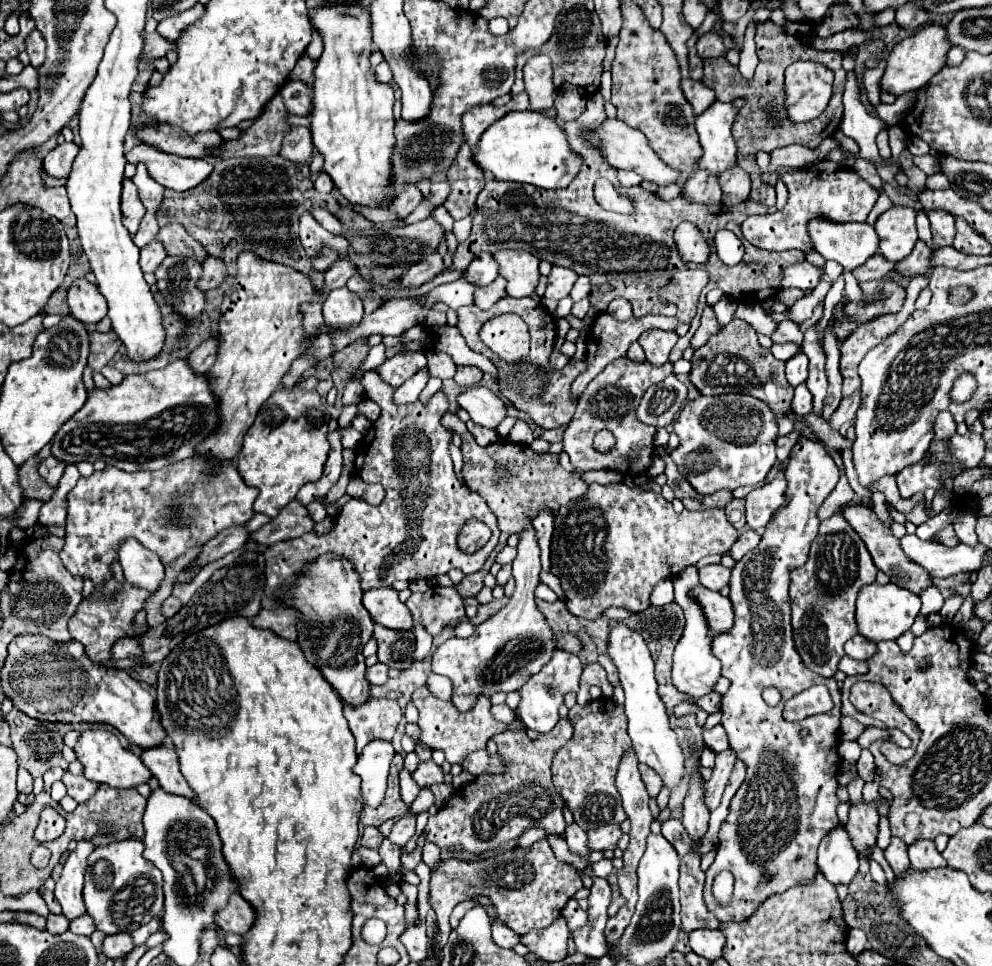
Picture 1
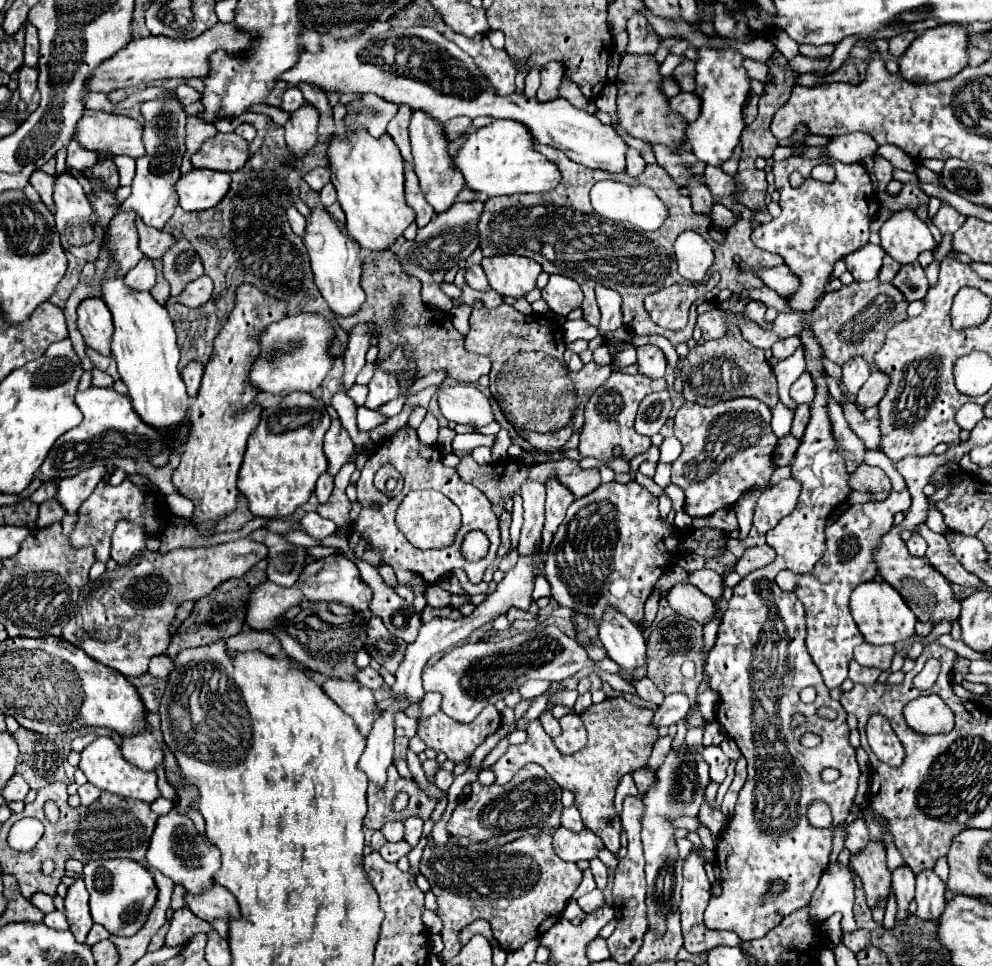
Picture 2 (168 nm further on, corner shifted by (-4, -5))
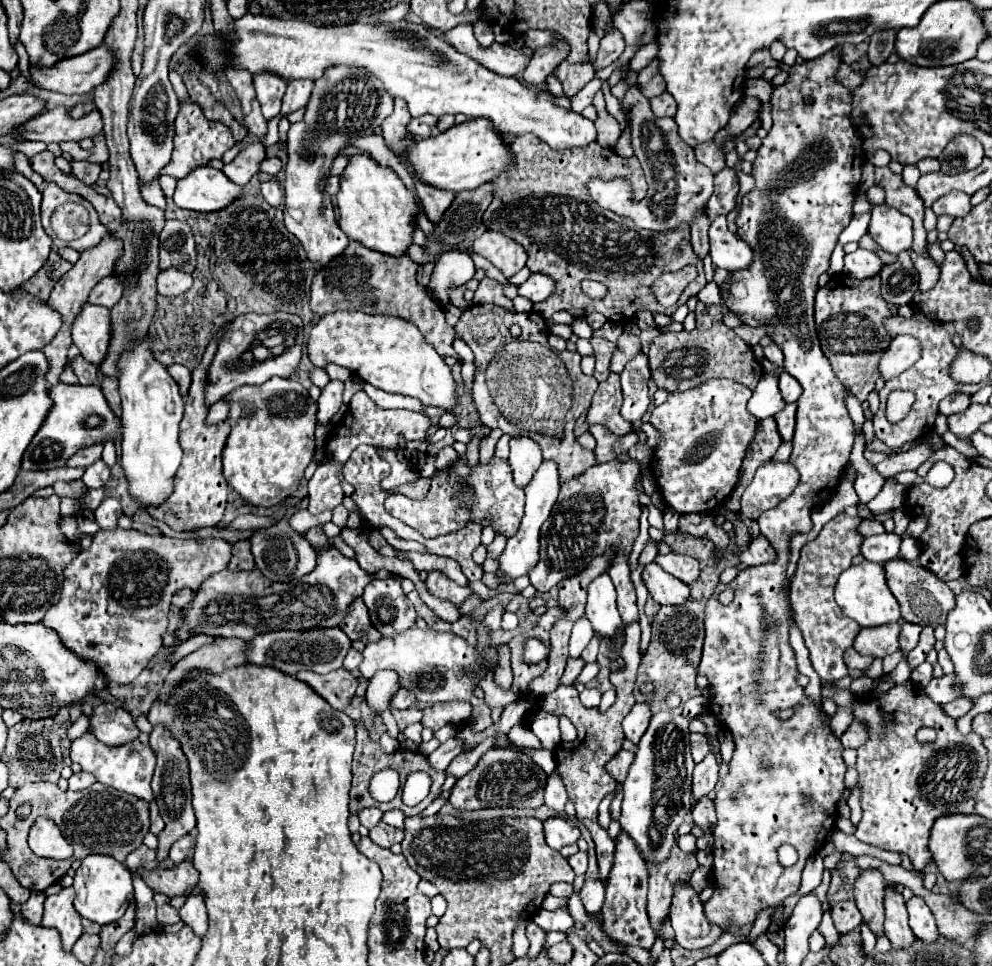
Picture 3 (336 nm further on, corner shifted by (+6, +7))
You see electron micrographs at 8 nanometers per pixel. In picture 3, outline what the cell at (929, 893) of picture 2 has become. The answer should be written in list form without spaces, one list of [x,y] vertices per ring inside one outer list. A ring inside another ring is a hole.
[[[912,897],[908,903],[908,913],[910,913],[910,927],[914,931],[916,937],[924,939],[924,941],[934,941],[938,937],[938,929],[936,929],[936,921],[934,915],[930,913],[930,907],[926,905],[926,901],[922,897]]]

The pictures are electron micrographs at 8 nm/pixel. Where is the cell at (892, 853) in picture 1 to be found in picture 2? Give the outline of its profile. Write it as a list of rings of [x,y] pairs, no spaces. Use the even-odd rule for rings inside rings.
[[[900,867],[892,871],[892,889],[896,893],[896,903],[898,903],[896,921],[906,923],[906,917],[910,915],[908,905],[914,899],[914,873],[910,867]]]

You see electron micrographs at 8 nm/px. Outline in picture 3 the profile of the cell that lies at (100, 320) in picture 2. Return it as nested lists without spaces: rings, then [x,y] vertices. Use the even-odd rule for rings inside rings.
[[[84,303],[72,325],[72,341],[82,357],[94,365],[106,355],[110,337],[110,313],[102,305]]]

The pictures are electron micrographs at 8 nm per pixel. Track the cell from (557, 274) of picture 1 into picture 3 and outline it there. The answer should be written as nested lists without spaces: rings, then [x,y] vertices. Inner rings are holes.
[[[532,273],[528,277],[528,281],[518,287],[518,295],[524,295],[532,303],[538,303],[538,301],[548,299],[554,293],[554,289],[556,289],[554,277],[550,277],[546,273]]]

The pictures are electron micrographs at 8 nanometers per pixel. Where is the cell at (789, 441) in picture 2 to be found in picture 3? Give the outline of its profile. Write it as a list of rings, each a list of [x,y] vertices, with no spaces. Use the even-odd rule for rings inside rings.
[[[774,417],[762,419],[762,421],[758,423],[756,437],[754,437],[754,441],[752,441],[752,445],[750,445],[746,457],[744,457],[742,471],[740,471],[740,481],[738,481],[738,485],[734,487],[734,493],[730,495],[730,499],[728,499],[728,503],[726,503],[728,509],[740,511],[740,495],[742,495],[744,489],[750,485],[750,481],[752,481],[754,473],[758,471],[758,467],[766,465],[766,463],[774,457],[774,453],[776,453],[776,449],[778,449],[780,443],[782,443],[782,437],[780,437],[780,433],[778,433],[778,429],[776,429]]]

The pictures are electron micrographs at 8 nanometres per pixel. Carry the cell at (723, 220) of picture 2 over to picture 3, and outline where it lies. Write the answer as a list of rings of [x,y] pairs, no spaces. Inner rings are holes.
[[[716,217],[710,225],[710,255],[716,267],[738,271],[754,263],[754,251],[746,241],[728,231],[726,217]]]

